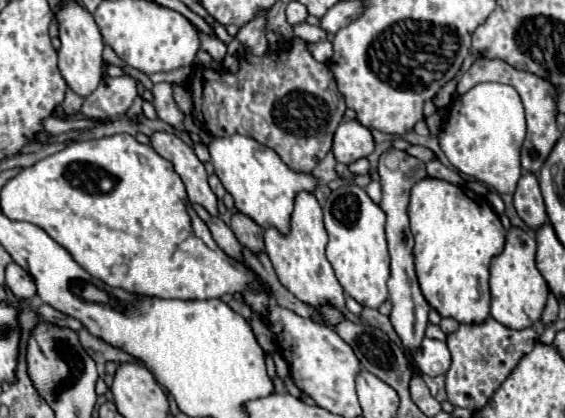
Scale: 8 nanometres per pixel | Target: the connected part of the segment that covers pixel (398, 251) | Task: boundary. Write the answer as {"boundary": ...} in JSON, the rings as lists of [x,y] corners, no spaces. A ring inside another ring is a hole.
{"boundary":[[[389,149],[381,155],[379,159],[379,177],[381,177],[381,191],[383,191],[383,199],[381,199],[381,209],[387,215],[387,243],[389,243],[389,255],[391,255],[391,277],[389,277],[389,299],[393,303],[391,309],[391,325],[397,331],[399,339],[401,339],[401,347],[415,357],[417,349],[421,347],[421,341],[425,339],[425,331],[429,325],[429,303],[425,301],[417,275],[415,275],[415,259],[413,259],[413,235],[409,229],[409,219],[407,219],[407,205],[409,205],[409,193],[411,187],[429,177],[425,163],[409,157],[403,151],[397,149]]]}

